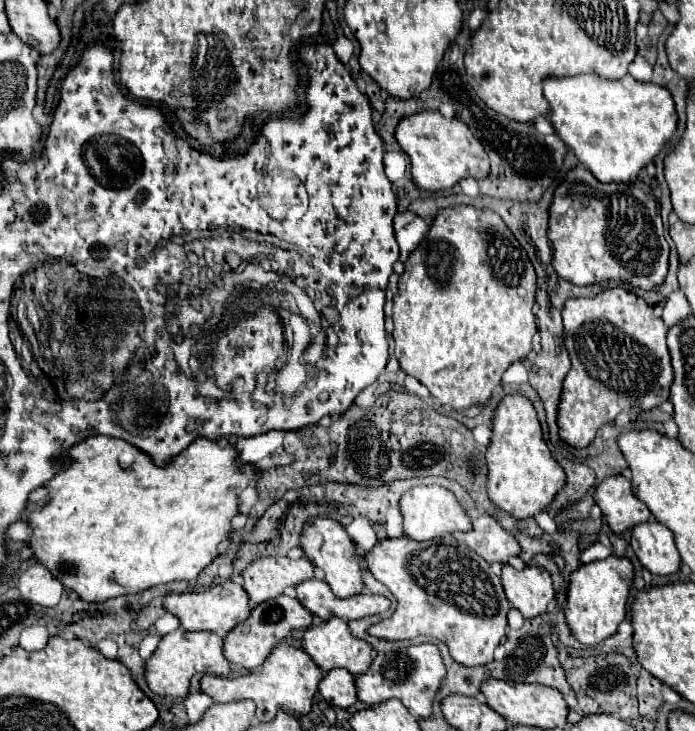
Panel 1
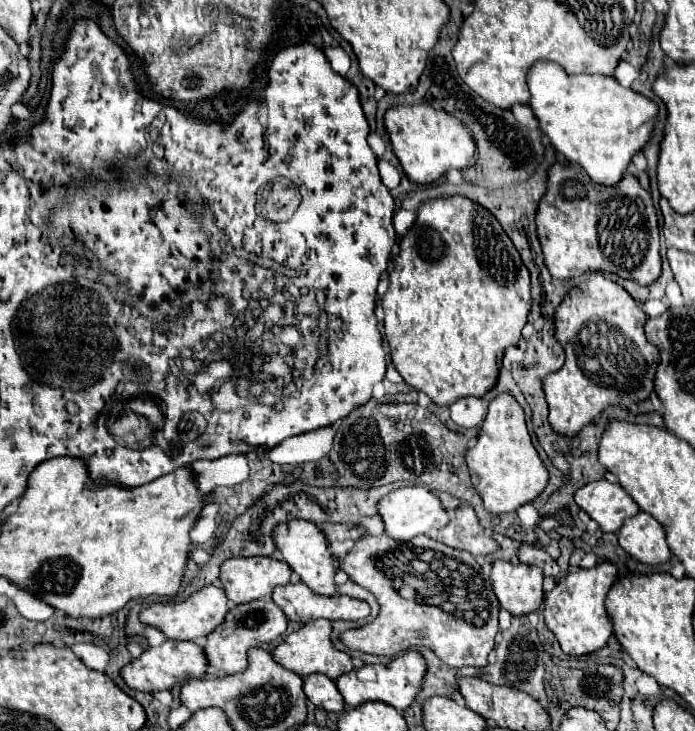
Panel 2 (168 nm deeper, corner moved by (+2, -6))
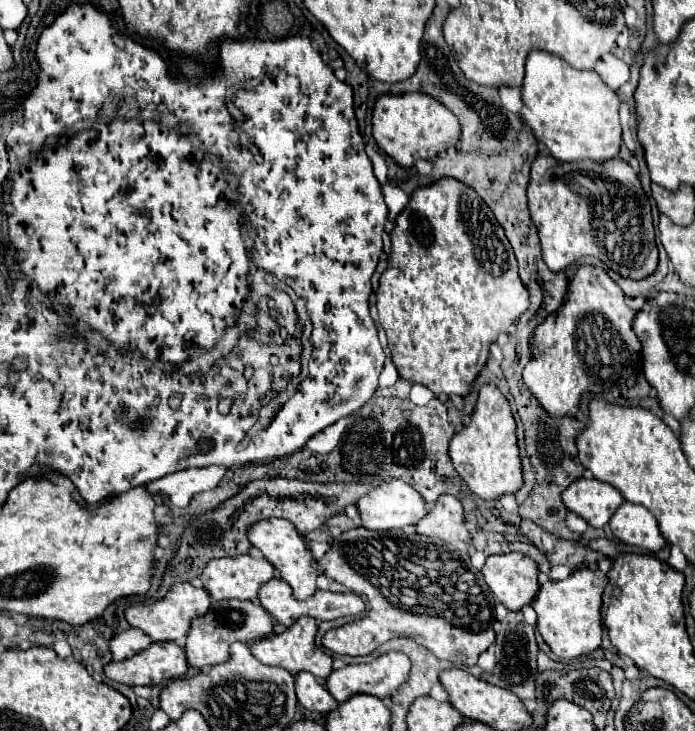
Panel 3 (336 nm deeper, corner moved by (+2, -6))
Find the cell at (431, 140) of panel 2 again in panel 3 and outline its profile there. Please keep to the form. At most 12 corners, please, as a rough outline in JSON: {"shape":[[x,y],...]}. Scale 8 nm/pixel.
{"shape":[[428,94],[376,100],[372,134],[412,168],[446,150],[460,124]]}

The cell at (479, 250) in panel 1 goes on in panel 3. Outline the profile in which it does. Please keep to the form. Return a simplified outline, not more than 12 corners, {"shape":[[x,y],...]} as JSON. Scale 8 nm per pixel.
{"shape":[[454,178],[396,218],[376,308],[404,380],[466,396],[530,306]]}

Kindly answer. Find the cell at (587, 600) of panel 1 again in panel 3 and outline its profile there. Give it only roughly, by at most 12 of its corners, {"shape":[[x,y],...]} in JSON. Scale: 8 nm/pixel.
{"shape":[[602,570],[540,586],[538,632],[558,658],[602,644]]}

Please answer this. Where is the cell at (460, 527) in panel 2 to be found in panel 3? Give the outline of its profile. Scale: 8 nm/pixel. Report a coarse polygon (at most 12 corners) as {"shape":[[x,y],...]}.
{"shape":[[450,494],[438,498],[416,524],[422,536],[472,542],[464,506]]}

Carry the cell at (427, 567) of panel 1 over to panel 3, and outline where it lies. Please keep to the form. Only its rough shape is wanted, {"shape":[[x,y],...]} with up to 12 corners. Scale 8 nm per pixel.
{"shape":[[352,528],[318,562],[368,600],[328,630],[366,656],[408,636],[474,666],[496,598],[470,556]]}

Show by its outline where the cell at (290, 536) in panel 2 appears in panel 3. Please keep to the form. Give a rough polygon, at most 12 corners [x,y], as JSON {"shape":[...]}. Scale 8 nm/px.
{"shape":[[268,518],[248,530],[304,600],[316,592],[318,562],[296,526]]}

